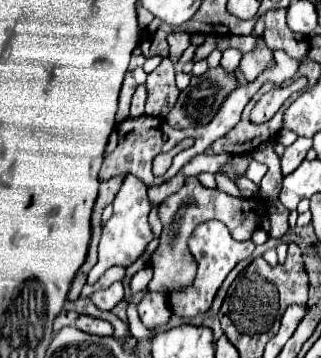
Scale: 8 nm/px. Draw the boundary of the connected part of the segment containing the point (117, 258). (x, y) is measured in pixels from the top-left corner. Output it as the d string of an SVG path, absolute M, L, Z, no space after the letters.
M128 174L120 192L114 198L114 214L108 222L102 224L102 238L98 244L98 262L88 274L88 284L94 284L110 266L130 266L136 258L140 258L154 238L152 228L148 224L148 214L152 210L152 204L146 194L146 184L138 180L136 176Z

